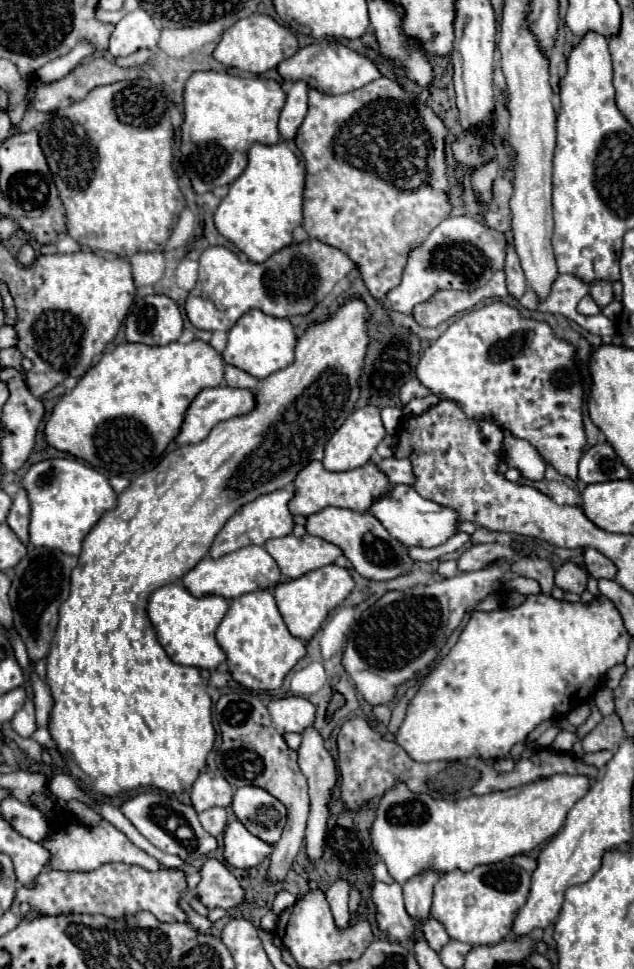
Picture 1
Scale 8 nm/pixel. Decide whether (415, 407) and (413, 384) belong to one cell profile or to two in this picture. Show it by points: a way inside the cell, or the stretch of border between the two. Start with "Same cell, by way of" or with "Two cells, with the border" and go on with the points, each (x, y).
Two cells, with the border (403, 405), (409, 403), (412, 399), (429, 397), (431, 394)

